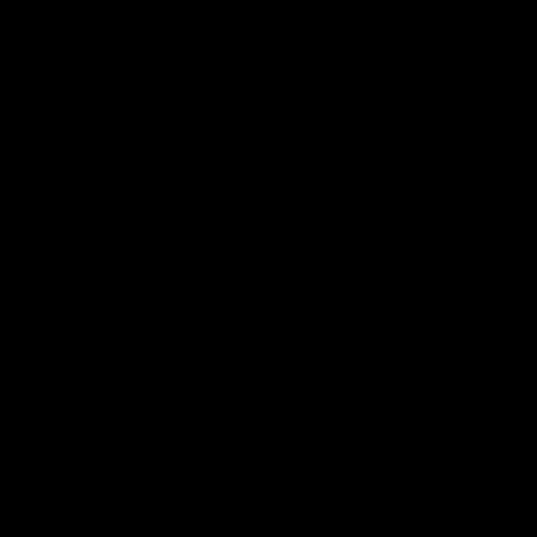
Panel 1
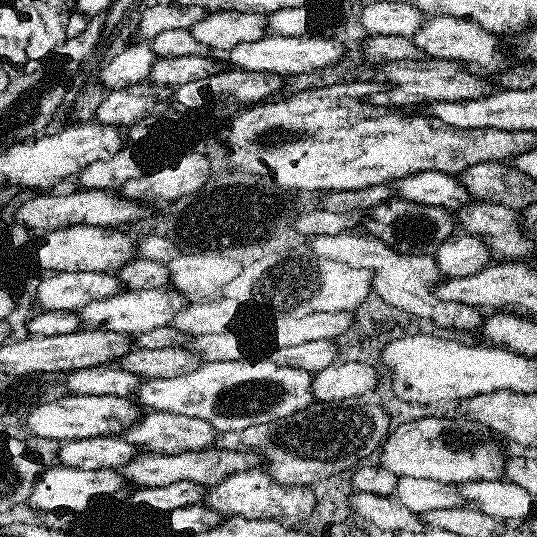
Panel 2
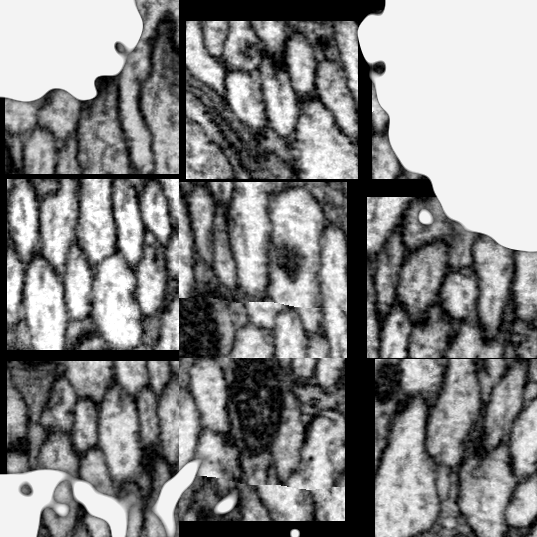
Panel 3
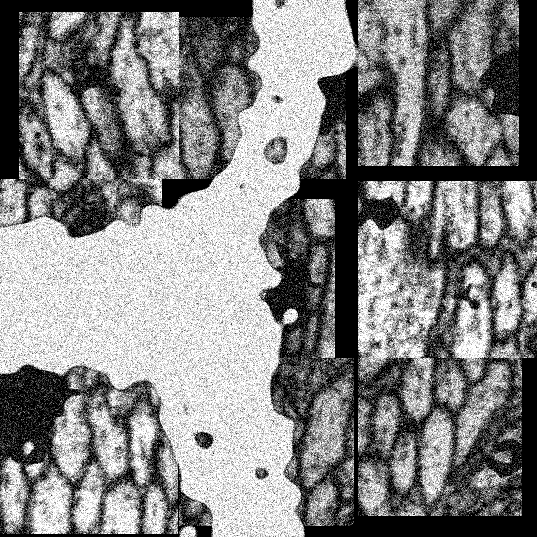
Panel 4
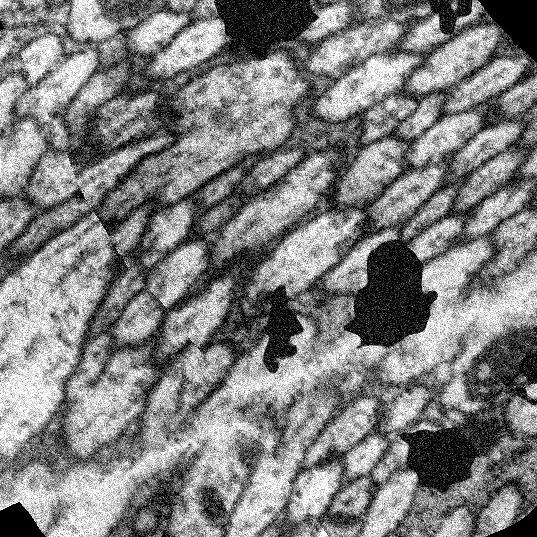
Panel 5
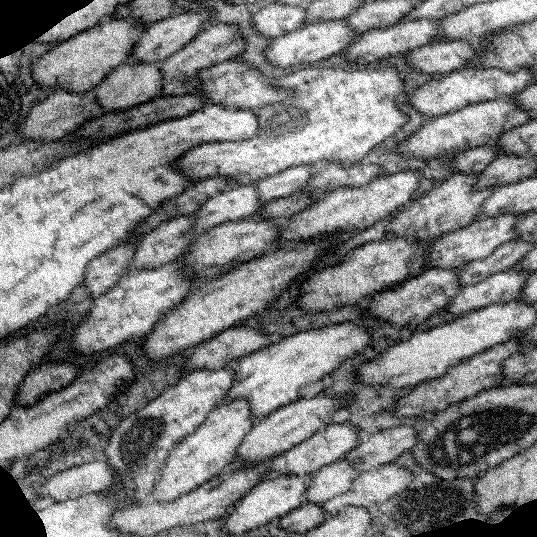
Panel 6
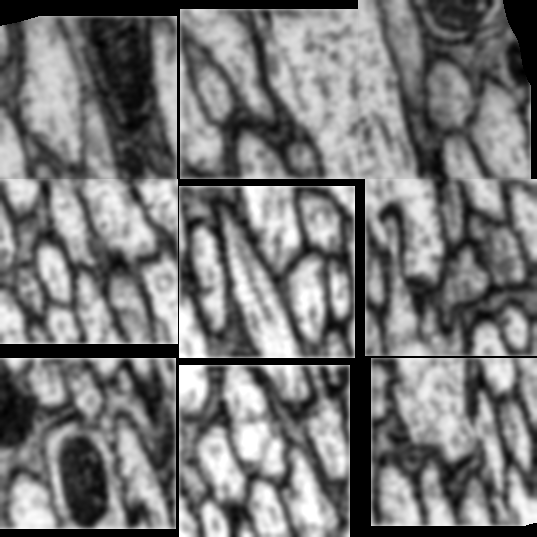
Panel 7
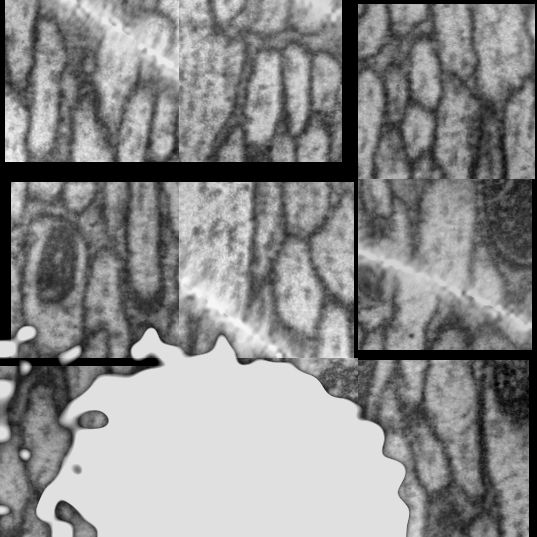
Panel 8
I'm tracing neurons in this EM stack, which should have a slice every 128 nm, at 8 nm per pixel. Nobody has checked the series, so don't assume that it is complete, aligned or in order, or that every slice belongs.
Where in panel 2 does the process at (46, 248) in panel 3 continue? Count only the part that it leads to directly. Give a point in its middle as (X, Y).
(167, 433)

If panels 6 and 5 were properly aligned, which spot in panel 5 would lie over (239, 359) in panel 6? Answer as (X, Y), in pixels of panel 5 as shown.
(247, 352)

